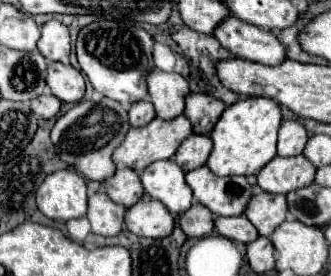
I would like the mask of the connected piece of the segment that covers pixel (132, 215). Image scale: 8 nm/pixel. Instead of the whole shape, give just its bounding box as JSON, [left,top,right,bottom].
[124,194,174,238]

